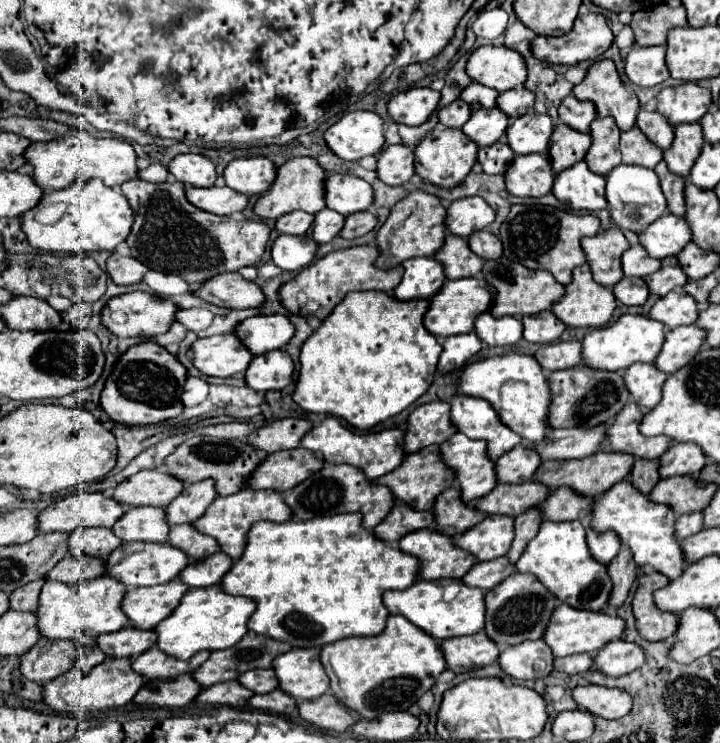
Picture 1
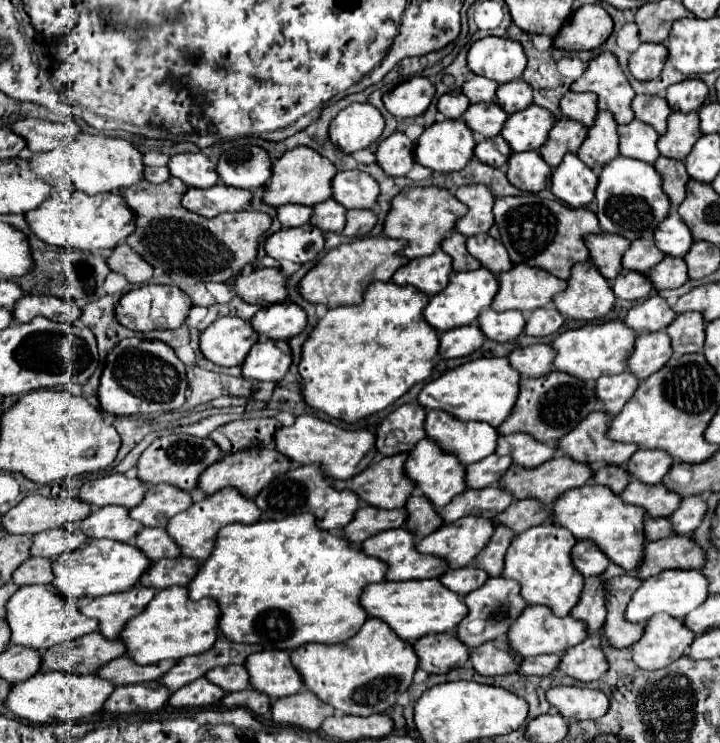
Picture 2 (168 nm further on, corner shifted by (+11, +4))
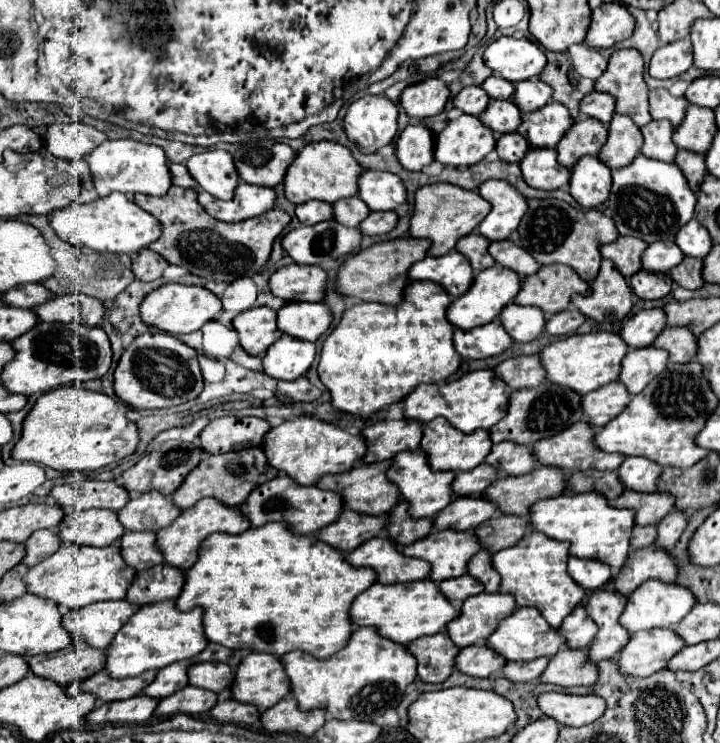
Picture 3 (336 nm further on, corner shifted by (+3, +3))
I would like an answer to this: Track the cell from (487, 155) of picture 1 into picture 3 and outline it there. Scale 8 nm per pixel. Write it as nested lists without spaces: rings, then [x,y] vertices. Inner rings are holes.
[[[516,131],[508,133],[508,135],[500,135],[498,143],[496,143],[498,157],[502,161],[508,161],[508,163],[518,163],[528,149],[530,149],[528,141],[520,133],[516,133]]]

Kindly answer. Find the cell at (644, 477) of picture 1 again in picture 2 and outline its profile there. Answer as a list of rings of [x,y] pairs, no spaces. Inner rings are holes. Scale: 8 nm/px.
[[[626,464],[624,466],[602,466],[594,472],[594,482],[608,486],[614,494],[622,494],[628,486],[632,476],[628,476]]]

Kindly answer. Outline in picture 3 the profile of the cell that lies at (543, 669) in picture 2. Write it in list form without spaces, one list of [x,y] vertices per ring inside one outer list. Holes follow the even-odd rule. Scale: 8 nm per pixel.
[[[538,657],[538,659],[532,659],[532,661],[510,661],[502,669],[502,675],[506,679],[514,681],[514,683],[536,681],[544,673],[546,665],[548,665],[548,659],[546,657]]]

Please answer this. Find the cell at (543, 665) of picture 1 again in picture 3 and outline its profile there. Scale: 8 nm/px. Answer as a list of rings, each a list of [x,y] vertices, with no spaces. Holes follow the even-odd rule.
[[[468,645],[456,655],[456,669],[470,677],[500,675],[504,663],[506,661],[486,645]]]

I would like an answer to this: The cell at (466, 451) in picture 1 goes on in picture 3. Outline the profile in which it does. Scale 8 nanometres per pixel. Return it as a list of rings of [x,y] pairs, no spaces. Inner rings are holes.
[[[418,449],[404,451],[392,457],[392,465],[386,471],[386,477],[398,487],[400,495],[408,501],[408,513],[412,513],[412,517],[434,517],[438,511],[442,511],[452,501],[454,473],[452,471],[432,473],[432,469],[428,469],[428,459]]]

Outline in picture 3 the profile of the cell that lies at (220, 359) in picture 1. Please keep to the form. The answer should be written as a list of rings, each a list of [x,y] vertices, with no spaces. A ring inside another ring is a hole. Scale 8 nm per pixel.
[[[252,307],[234,319],[234,327],[240,335],[240,345],[250,355],[262,355],[266,349],[282,337],[276,325],[276,311],[268,307]]]

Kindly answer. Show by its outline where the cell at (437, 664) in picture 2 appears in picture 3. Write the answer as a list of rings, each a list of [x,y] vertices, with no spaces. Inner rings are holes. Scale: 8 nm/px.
[[[444,631],[420,637],[412,641],[406,649],[418,659],[416,671],[418,679],[424,683],[442,683],[454,671],[454,659],[458,647],[452,643],[452,639],[448,639]]]

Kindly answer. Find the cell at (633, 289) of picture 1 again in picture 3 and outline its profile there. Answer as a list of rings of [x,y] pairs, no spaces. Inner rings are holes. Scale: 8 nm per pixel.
[[[644,269],[630,279],[630,287],[640,299],[662,299],[672,293],[672,285],[674,281],[666,275],[656,275]]]

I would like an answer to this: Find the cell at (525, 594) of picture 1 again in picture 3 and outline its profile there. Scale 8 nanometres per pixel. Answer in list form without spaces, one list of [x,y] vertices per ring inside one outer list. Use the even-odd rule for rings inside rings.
[[[480,593],[468,597],[456,621],[446,627],[448,637],[456,647],[468,647],[484,643],[486,637],[496,629],[496,625],[516,609],[512,595],[502,593]],[[490,625],[490,627],[482,627]]]

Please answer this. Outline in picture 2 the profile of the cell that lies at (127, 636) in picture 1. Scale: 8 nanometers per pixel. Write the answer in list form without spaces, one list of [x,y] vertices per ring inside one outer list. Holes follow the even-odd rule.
[[[92,632],[48,648],[42,656],[42,670],[64,670],[68,674],[96,672],[102,664],[124,656],[120,638],[104,640],[100,632]]]

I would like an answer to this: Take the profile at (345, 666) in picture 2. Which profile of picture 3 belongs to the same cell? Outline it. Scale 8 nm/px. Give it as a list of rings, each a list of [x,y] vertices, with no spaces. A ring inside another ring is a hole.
[[[368,627],[354,629],[346,647],[330,659],[318,661],[300,651],[286,653],[280,659],[300,711],[324,709],[334,719],[372,721],[372,715],[394,709],[406,687],[416,679],[416,659],[406,647],[376,635],[376,629]]]

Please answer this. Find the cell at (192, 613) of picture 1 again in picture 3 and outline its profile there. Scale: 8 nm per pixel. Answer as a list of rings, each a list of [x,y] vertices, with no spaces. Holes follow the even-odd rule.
[[[162,601],[140,607],[116,633],[112,645],[108,645],[104,671],[114,679],[126,679],[150,669],[162,669],[170,663],[196,657],[206,647],[206,637],[202,629],[202,609],[180,613],[174,607],[174,601]]]

